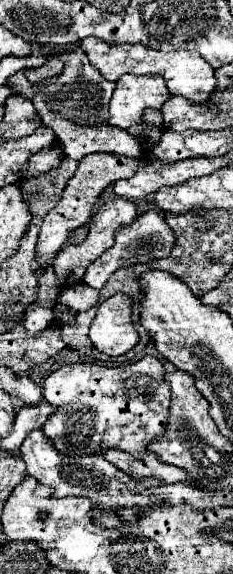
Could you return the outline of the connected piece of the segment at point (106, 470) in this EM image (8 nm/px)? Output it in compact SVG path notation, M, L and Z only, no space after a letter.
M40 429L28 433L28 437L24 439L22 459L26 463L26 475L34 477L42 485L52 487L54 497L72 497L72 495L74 497L88 497L94 503L90 519L94 525L100 525L102 529L128 525L128 521L124 521L118 515L118 511L122 511L122 509L144 509L144 511L148 511L148 509L156 509L164 503L158 495L148 493L148 489L164 485L160 479L154 479L154 477L134 479L134 477L126 475L124 471L120 471L118 467L114 467L112 463L108 463L106 459L102 459L100 455L66 455L66 453L60 453L60 451L56 451L54 443Z

